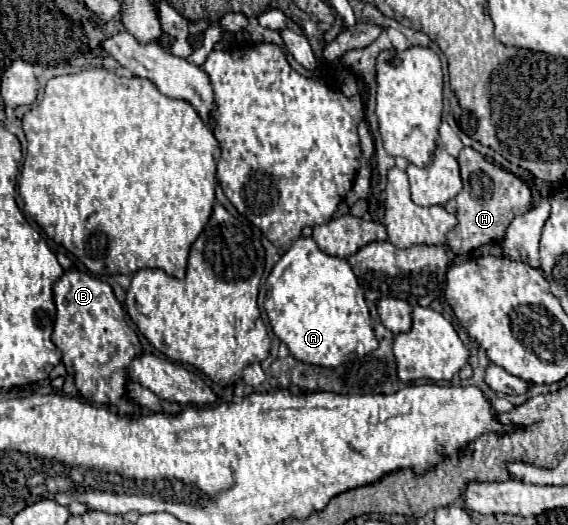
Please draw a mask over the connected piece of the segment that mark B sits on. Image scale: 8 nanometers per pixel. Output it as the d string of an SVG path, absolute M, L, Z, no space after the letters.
M68 270L54 284L54 302L58 314L52 342L62 350L62 364L74 378L80 396L90 404L108 406L110 402L112 408L118 406L128 392L128 366L142 354L142 346L136 332L126 324L124 310L110 284L96 276Z

